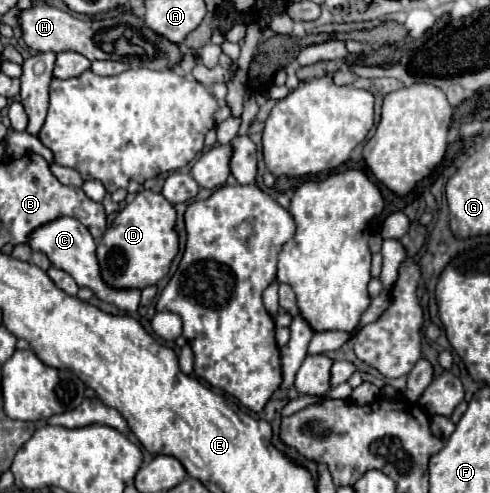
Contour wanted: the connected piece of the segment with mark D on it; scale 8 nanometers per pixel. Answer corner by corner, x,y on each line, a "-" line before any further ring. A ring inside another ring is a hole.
140,190
136,198
116,214
96,248
104,282
116,290
142,290
158,284
168,274
170,262
178,254
174,222
176,210
160,192

